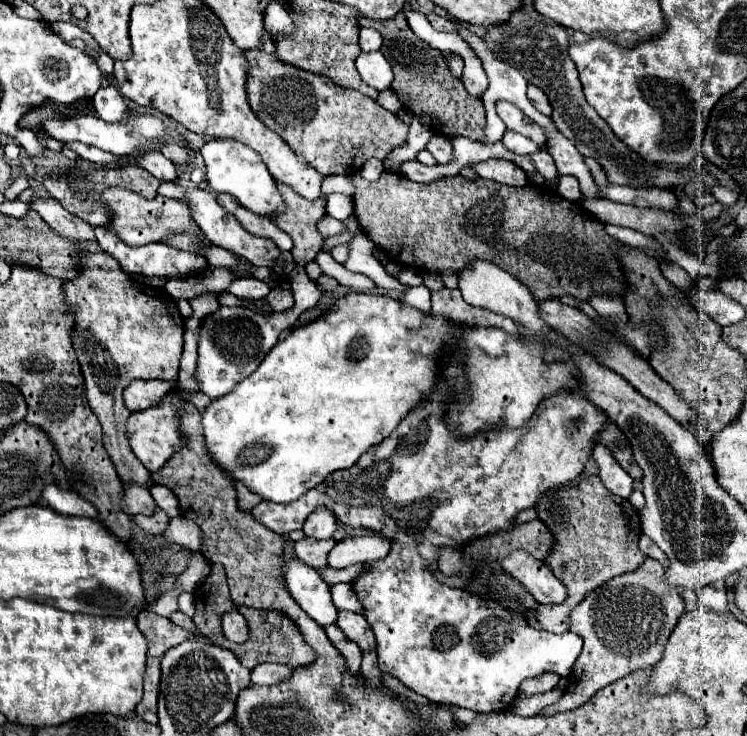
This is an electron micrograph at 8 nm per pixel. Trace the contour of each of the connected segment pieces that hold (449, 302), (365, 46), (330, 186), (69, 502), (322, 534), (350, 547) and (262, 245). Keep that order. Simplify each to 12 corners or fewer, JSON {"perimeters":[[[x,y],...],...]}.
{"perimeters":[[[459,290],[431,294],[431,314],[455,324],[497,326],[519,334],[513,320],[465,304]],[[361,28],[359,45],[363,52],[377,51],[383,44],[381,34]],[[346,175],[327,176],[321,194],[328,195],[342,190],[353,197],[355,187]],[[47,484],[41,498],[65,516],[97,518],[77,492]],[[317,508],[303,526],[307,538],[335,536],[333,512]],[[381,536],[339,540],[328,565],[345,568],[381,560],[391,544]],[[207,190],[189,210],[211,244],[253,266],[275,264],[273,240],[249,234]]]}

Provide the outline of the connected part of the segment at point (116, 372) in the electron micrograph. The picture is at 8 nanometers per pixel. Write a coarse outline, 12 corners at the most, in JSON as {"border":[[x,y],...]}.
{"border":[[31,208],[81,246],[63,282],[85,394],[123,482],[149,488],[123,390],[175,380],[183,316],[137,284],[91,224]]}

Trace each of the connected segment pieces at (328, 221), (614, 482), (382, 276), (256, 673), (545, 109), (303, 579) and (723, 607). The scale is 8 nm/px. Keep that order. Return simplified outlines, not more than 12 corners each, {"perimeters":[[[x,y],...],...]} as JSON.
{"perimeters":[[[323,216],[317,228],[323,238],[343,230],[343,222]],[[603,444],[593,448],[605,488],[627,498],[633,478]],[[365,234],[355,236],[345,268],[369,276],[385,290],[405,294],[409,286],[389,276]],[[259,664],[251,670],[251,684],[279,684],[295,668]],[[533,84],[527,88],[531,104],[543,112],[551,114],[551,104],[545,92]],[[283,558],[283,582],[319,624],[337,620],[331,588],[315,568]],[[725,582],[701,588],[699,604],[719,614],[729,612]]]}

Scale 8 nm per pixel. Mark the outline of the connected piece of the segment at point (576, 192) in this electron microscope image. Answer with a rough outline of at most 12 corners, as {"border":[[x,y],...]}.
{"border":[[563,176],[561,196],[578,201],[582,196],[575,176]]}

